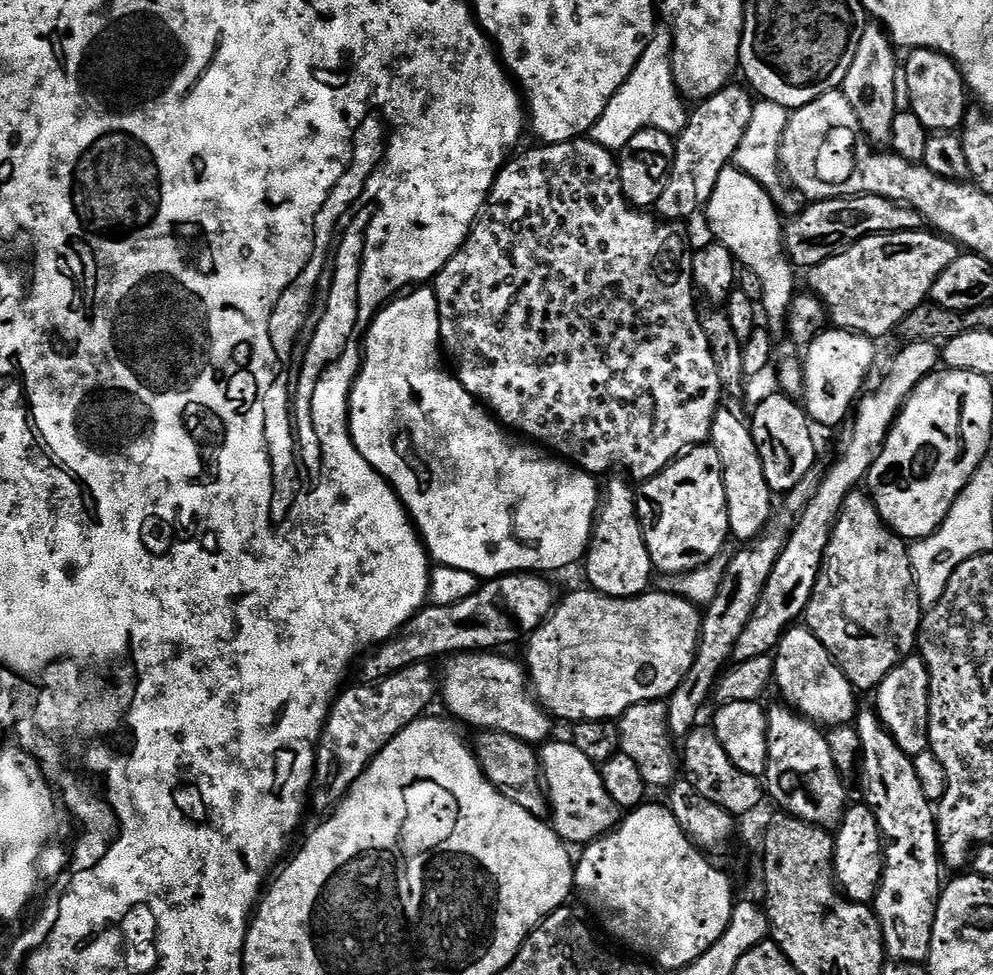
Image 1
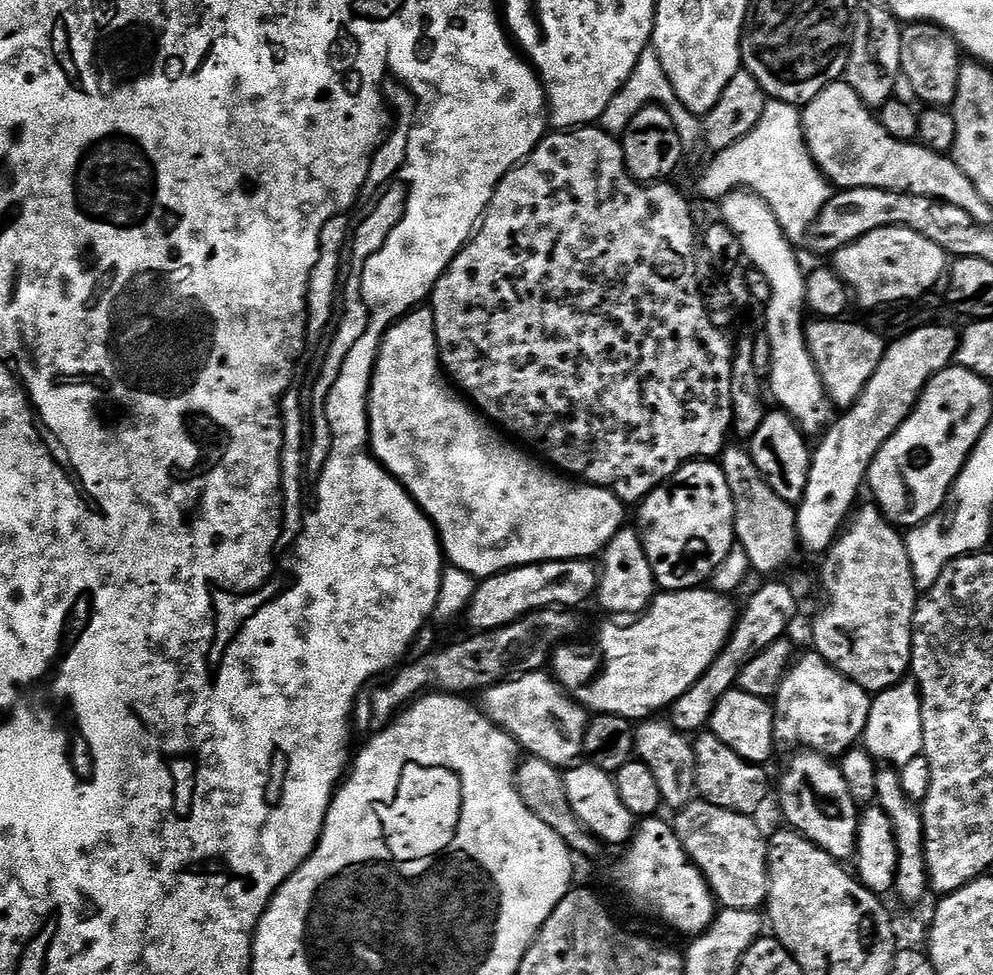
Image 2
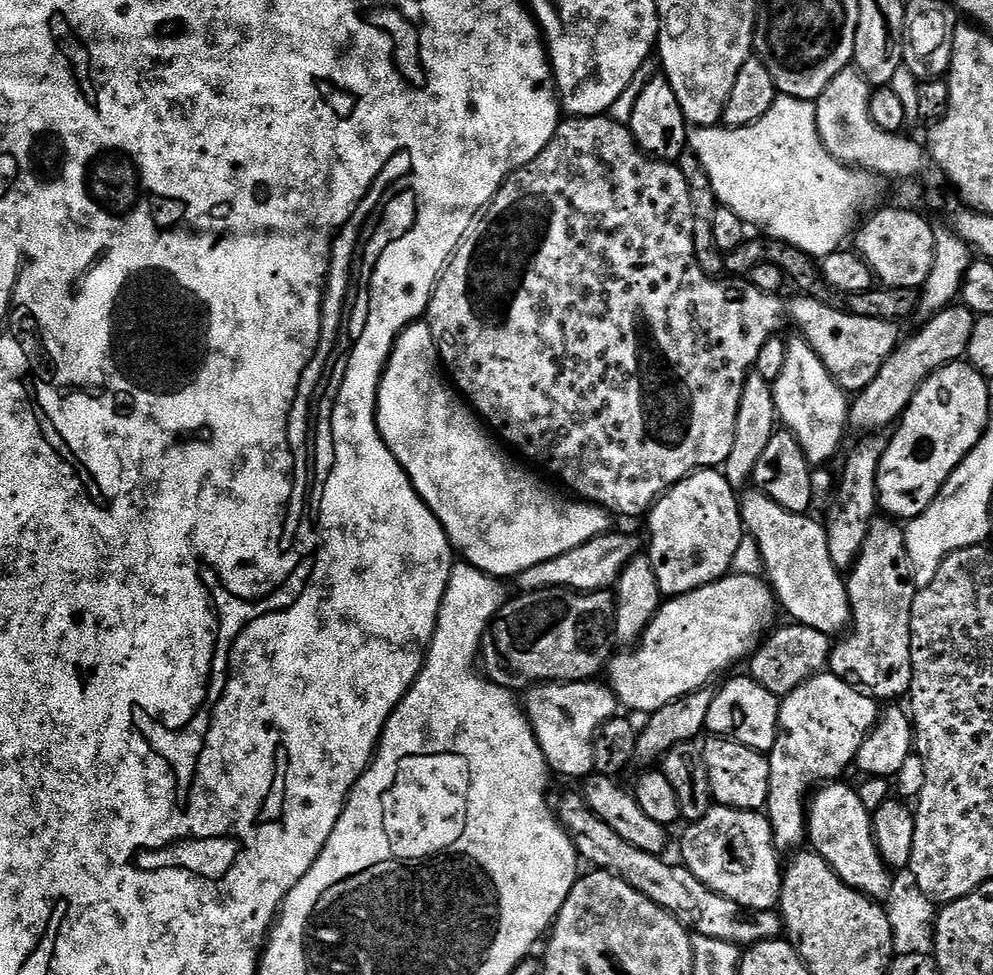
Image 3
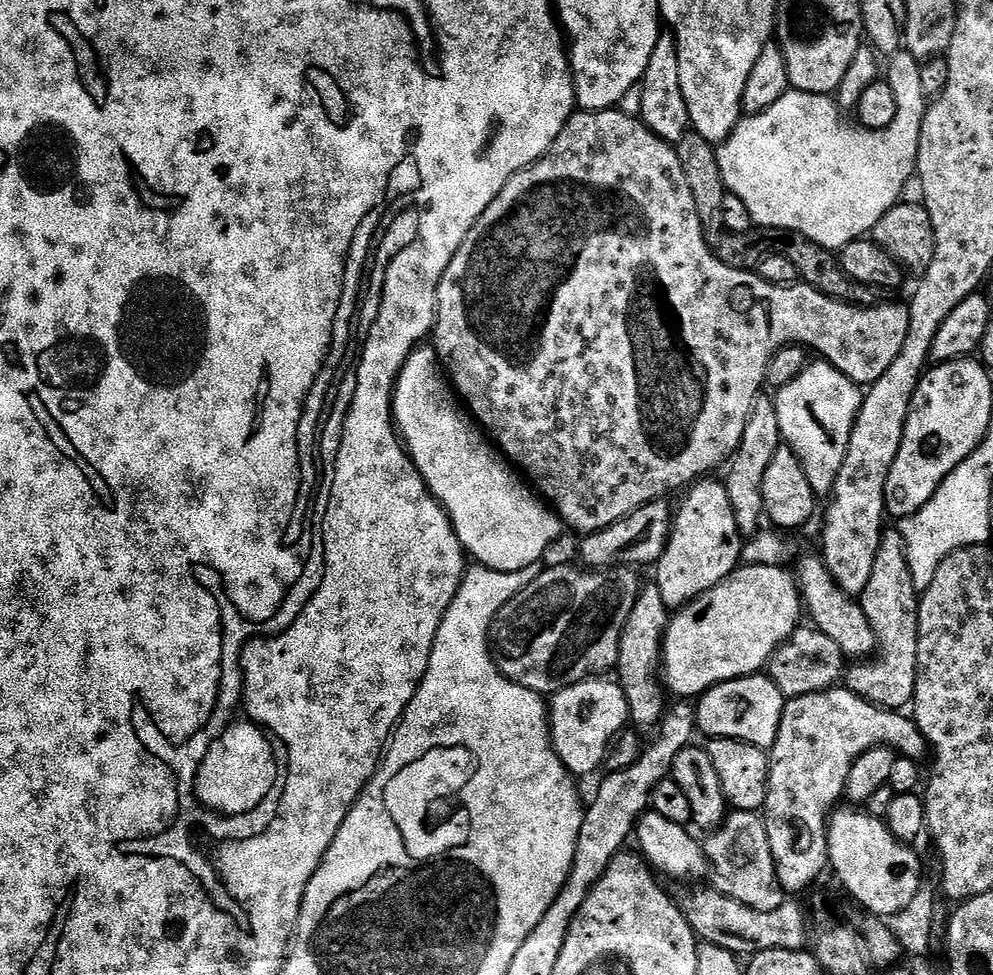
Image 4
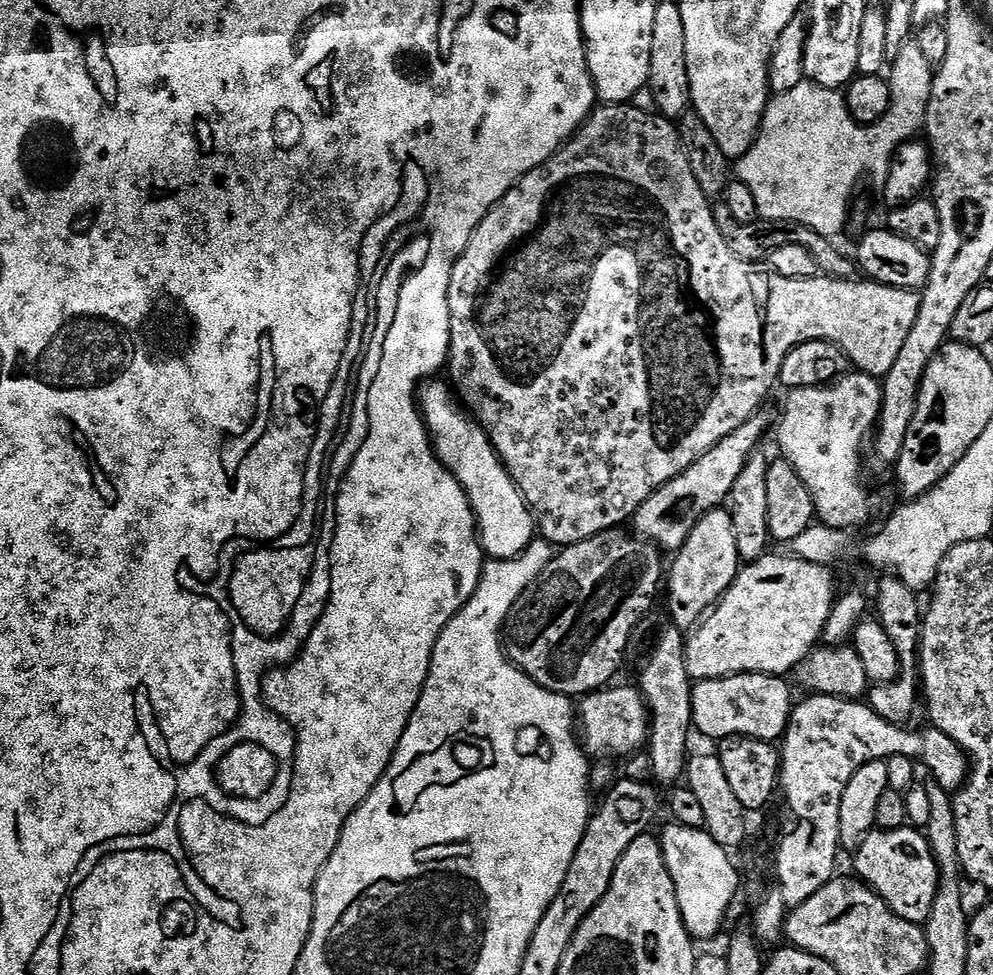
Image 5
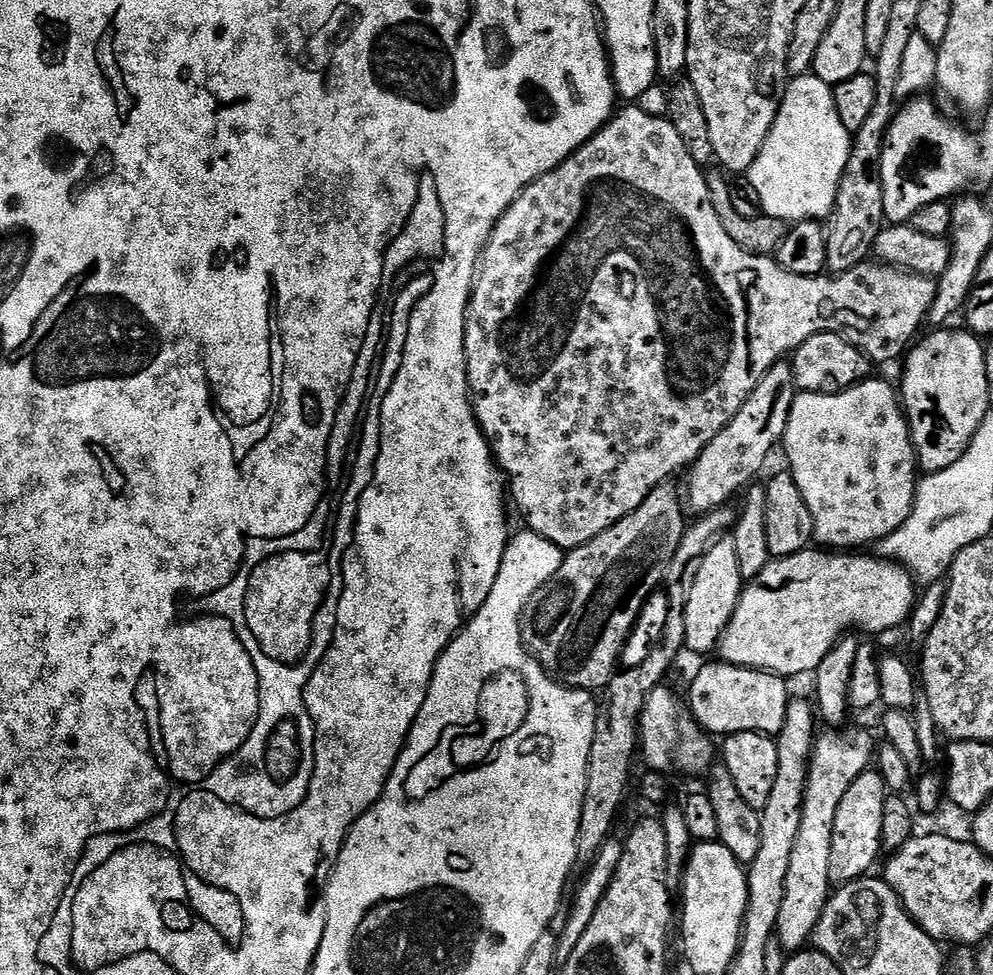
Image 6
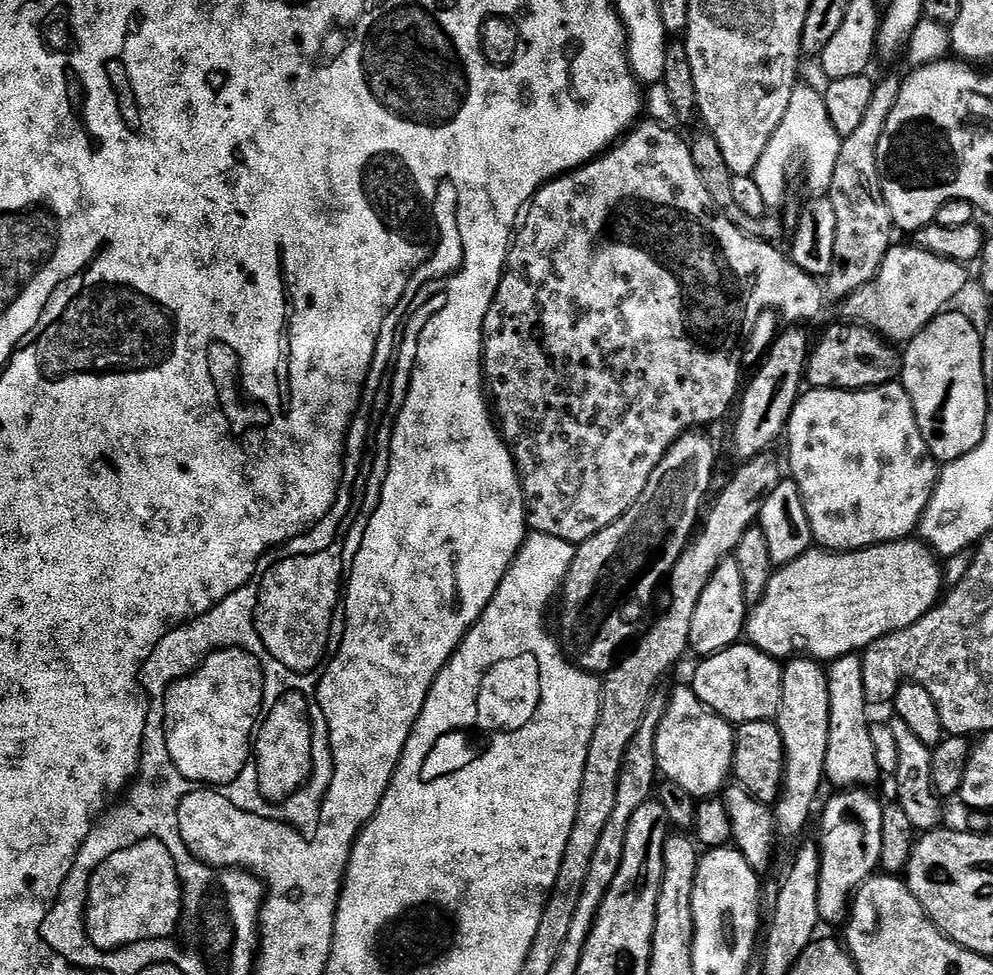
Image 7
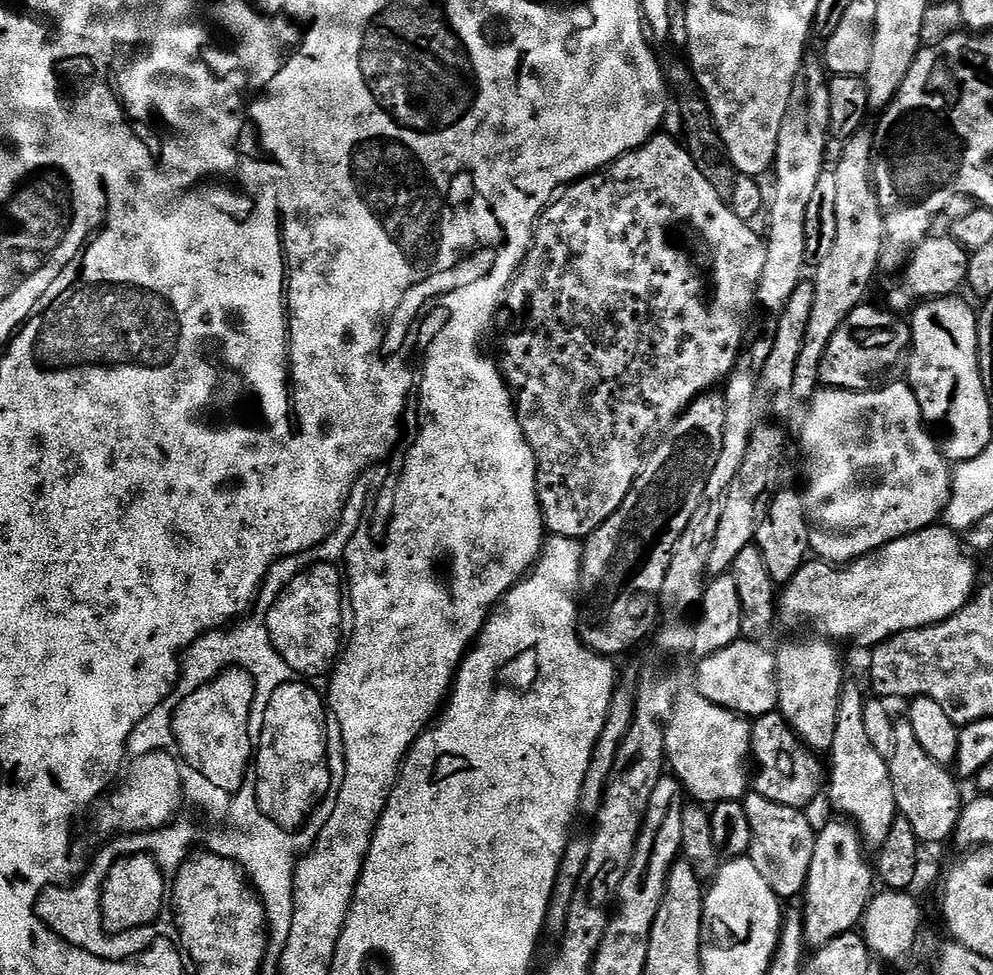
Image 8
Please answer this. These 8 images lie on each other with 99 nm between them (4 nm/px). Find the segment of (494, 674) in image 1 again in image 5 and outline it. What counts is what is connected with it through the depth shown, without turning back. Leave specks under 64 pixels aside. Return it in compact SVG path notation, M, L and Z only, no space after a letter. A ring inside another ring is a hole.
M609 686L601 688L598 692L590 692L578 704L578 732L582 737L582 747L585 753L604 752L609 748L612 752L631 754L641 751L648 743L648 706L641 696L639 687L616 688Z

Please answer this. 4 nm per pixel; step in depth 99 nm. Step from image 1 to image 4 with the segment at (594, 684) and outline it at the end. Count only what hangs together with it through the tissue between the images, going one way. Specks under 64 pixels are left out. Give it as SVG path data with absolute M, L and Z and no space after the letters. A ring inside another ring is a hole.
M737 567L722 583L669 619L662 649L662 678L667 691L676 698L699 698L716 684L757 675L767 669L768 659L801 624L802 593L787 567Z

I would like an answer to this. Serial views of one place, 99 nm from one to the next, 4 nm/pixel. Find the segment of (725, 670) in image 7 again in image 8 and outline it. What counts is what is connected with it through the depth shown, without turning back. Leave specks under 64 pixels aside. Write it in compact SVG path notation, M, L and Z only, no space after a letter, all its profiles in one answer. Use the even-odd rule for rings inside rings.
M741 638L726 650L703 657L694 668L694 688L710 702L745 718L764 716L778 708L778 678L776 657L764 649L763 643Z

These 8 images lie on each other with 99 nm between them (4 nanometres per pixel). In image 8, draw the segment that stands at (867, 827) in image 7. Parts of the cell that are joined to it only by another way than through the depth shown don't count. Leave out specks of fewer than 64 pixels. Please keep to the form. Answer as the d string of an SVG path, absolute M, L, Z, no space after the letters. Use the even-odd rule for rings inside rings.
M835 818L816 834L814 862L810 862L808 884L802 893L804 942L809 949L826 946L834 938L853 931L863 921L868 902L874 895L874 868L864 857L866 845L856 825L844 818Z

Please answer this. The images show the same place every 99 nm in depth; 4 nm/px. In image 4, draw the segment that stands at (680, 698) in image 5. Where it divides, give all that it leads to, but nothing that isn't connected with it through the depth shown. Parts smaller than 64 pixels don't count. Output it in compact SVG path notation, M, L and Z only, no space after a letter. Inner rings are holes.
M655 582L645 583L638 594L638 602L634 602L634 610L630 610L630 618L626 618L614 669L620 688L626 694L631 727L641 734L655 733L664 720L666 692L660 675L664 632L668 629L669 619L670 609L662 602L662 590L658 590Z

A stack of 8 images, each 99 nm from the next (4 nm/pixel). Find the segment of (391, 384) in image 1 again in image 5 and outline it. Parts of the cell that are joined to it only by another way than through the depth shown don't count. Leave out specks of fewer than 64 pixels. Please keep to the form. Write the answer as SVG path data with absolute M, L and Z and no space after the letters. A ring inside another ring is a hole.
M432 378L418 389L418 407L432 437L432 447L436 450L436 457L452 471L468 495L472 512L476 515L481 548L493 560L509 560L522 554L537 535L536 522L490 438L461 407L453 389L445 381L444 384L440 378Z

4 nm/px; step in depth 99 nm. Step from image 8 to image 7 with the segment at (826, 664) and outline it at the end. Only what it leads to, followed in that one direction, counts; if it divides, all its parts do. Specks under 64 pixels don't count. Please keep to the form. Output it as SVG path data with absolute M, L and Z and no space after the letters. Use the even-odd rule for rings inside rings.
M792 658L783 665L782 702L776 712L774 723L778 726L782 746L784 747L784 779L780 785L780 796L774 805L776 831L781 837L792 840L804 832L808 819L812 816L812 807L816 804L816 795L820 787L825 787L826 750L830 746L830 686L825 665L811 658Z

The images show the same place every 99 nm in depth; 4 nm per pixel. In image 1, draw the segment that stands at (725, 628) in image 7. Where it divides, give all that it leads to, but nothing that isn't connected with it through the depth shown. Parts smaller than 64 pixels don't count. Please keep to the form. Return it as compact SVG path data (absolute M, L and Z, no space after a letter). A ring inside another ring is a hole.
M711 446L690 448L654 478L639 485L636 509L652 567L669 578L685 576L710 562L729 543L722 458Z

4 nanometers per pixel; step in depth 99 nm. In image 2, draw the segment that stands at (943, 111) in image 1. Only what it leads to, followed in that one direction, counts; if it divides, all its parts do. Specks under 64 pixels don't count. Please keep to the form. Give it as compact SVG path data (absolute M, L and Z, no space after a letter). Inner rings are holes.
M912 22L903 29L900 70L910 86L914 86L914 94L921 105L947 109L956 101L961 63L962 49L945 28Z

